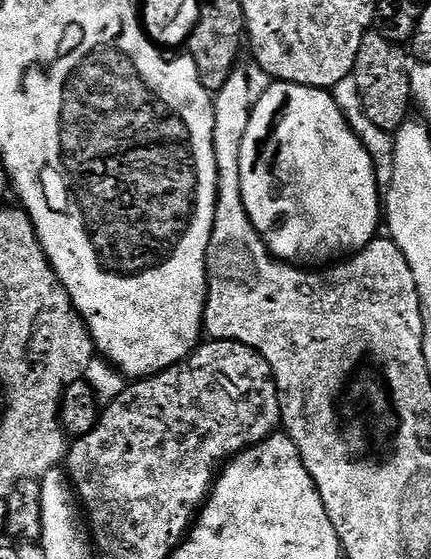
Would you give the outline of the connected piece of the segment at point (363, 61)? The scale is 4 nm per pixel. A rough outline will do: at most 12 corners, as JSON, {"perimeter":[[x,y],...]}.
{"perimeter":[[372,31],[353,76],[365,115],[389,134],[412,116],[404,46]]}

